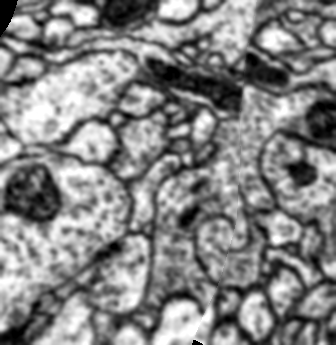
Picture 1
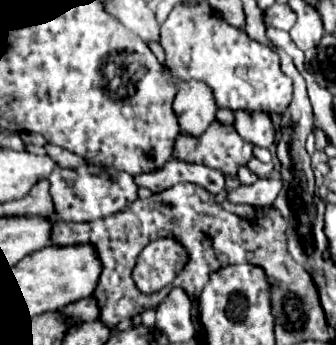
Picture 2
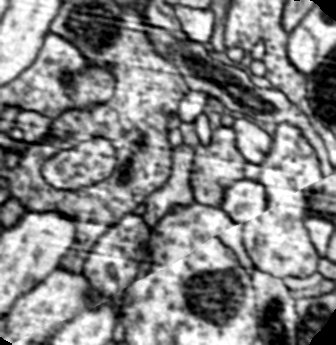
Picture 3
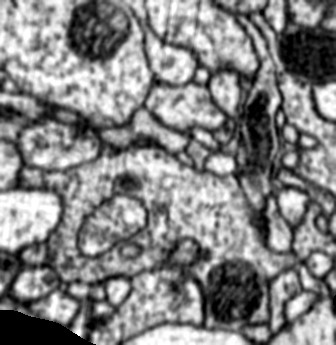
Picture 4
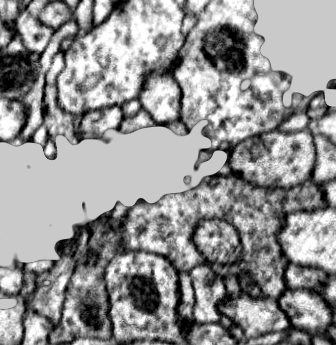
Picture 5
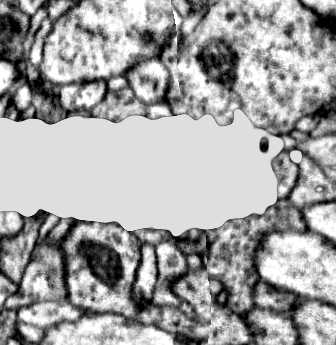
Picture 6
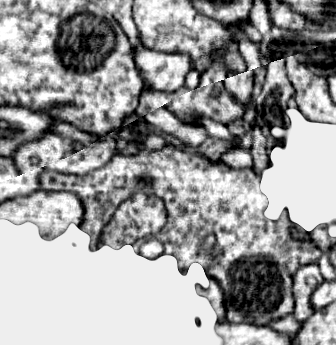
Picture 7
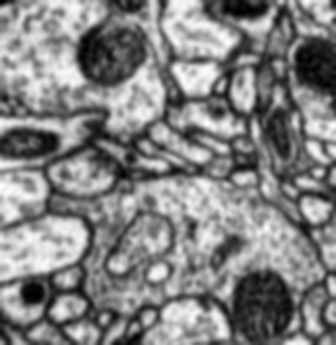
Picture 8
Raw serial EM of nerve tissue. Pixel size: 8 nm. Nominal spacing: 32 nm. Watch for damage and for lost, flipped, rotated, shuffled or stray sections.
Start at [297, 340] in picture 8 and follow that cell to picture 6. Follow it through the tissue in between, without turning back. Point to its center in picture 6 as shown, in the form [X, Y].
[46, 314]

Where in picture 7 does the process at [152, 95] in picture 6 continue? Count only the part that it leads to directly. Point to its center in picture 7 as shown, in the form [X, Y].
[162, 71]

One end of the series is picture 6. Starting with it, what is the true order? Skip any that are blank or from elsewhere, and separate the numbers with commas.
6, 5, 2, 1, 3, 4, 7, 8

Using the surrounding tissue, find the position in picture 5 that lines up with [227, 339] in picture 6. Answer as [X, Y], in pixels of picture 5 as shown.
[267, 325]

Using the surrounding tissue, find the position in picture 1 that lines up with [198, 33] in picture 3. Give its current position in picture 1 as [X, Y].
[262, 43]

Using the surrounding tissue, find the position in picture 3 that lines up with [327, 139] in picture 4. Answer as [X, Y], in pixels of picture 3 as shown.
[272, 31]

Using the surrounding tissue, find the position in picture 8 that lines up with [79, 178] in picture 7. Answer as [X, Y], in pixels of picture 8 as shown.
[85, 201]

